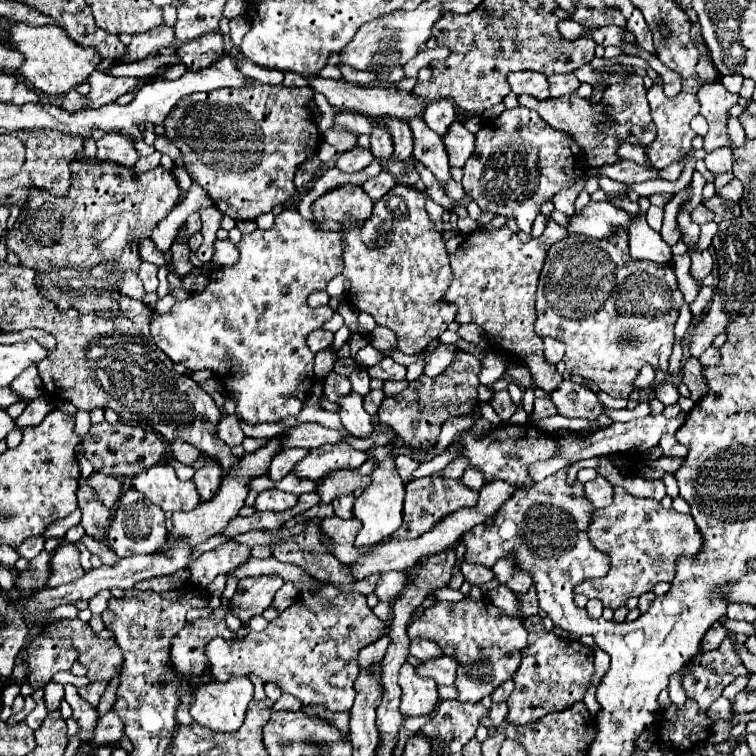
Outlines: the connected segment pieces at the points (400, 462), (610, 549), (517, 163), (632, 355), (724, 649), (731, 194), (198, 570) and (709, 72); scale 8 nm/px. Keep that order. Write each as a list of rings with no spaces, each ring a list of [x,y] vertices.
[[[398,456],[398,458],[396,458],[396,470],[398,470],[398,474],[400,474],[404,480],[408,480],[410,474],[412,474],[416,468],[418,468],[418,462],[414,462],[414,460],[406,458],[406,456]]]
[[[614,488],[614,502],[608,508],[594,510],[592,522],[588,526],[590,542],[596,550],[610,554],[610,572],[604,578],[586,580],[574,588],[576,594],[584,594],[586,598],[598,598],[604,606],[620,608],[632,596],[642,596],[650,592],[658,582],[672,582],[674,578],[674,564],[678,556],[696,556],[702,550],[702,534],[698,532],[694,518],[690,514],[680,514],[676,510],[666,510],[658,500],[652,498],[636,498],[628,494],[624,488]]]
[[[514,108],[486,122],[476,134],[476,152],[466,160],[462,186],[466,194],[472,196],[472,200],[480,206],[480,210],[514,218],[518,228],[528,234],[532,230],[534,218],[540,214],[540,206],[546,200],[552,200],[554,194],[558,194],[560,190],[570,188],[582,174],[582,170],[584,170],[582,152],[568,134],[550,128],[534,110]]]
[[[616,230],[612,238],[602,240],[568,234],[564,240],[552,244],[546,254],[536,294],[536,334],[550,336],[566,344],[564,362],[570,374],[596,382],[602,392],[614,398],[628,398],[632,382],[644,364],[668,370],[668,358],[676,342],[674,322],[682,304],[684,300],[676,286],[672,266],[650,260],[634,260],[628,254],[626,230]]]
[[[728,634],[720,648],[702,652],[692,660],[692,666],[684,672],[682,686],[688,698],[696,700],[702,710],[708,710],[736,676],[750,676],[750,672],[736,654],[734,634]]]
[[[734,178],[730,184],[726,184],[724,188],[716,190],[716,194],[718,194],[720,198],[726,198],[726,200],[734,200],[734,202],[738,202],[738,200],[742,198],[742,182],[740,182],[738,178]]]
[[[230,540],[212,552],[200,554],[196,560],[190,562],[188,570],[192,574],[192,582],[200,588],[206,588],[218,574],[232,572],[248,558],[250,558],[250,548]]]
[[[696,40],[696,48],[700,50],[700,58],[698,58],[698,66],[696,66],[696,72],[698,72],[698,78],[702,84],[708,84],[708,82],[714,82],[720,78],[720,74],[716,72],[714,64],[712,64],[712,58],[710,58],[710,50],[706,48],[706,44],[702,40]]]

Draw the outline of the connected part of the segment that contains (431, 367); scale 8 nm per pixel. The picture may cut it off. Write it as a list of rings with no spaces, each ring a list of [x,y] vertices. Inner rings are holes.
[[[438,344],[438,348],[426,356],[426,366],[424,366],[424,374],[430,378],[436,378],[438,374],[442,374],[446,370],[446,366],[456,358],[456,350],[454,346],[448,344]]]

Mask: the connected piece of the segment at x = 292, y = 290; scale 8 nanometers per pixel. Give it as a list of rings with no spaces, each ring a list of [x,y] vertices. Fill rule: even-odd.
[[[284,210],[274,218],[270,230],[244,234],[240,244],[240,260],[234,266],[224,266],[210,274],[206,290],[190,294],[188,300],[176,302],[170,312],[152,312],[150,332],[156,346],[172,360],[194,370],[212,370],[224,384],[226,394],[236,400],[236,414],[250,426],[278,422],[298,414],[314,384],[314,352],[306,346],[306,336],[322,328],[334,310],[310,308],[306,298],[314,290],[326,290],[326,284],[344,268],[342,238],[334,230],[318,230],[312,220],[304,220],[296,210]]]

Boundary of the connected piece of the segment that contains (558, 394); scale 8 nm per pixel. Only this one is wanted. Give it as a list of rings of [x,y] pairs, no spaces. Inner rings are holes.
[[[564,380],[558,390],[550,394],[550,398],[558,408],[558,414],[566,418],[596,420],[604,412],[598,396],[590,388],[580,386],[572,380]]]

